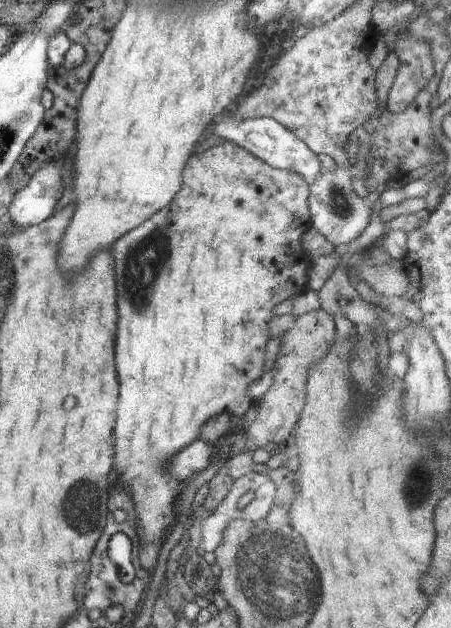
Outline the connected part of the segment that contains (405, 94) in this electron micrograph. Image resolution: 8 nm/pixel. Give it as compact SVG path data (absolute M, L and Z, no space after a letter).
M406 28L401 30L400 36L394 50L399 58L398 70L387 100L387 110L391 114L401 114L409 107L415 96L429 84L434 72L429 44L409 36Z

